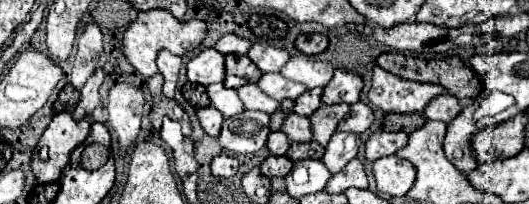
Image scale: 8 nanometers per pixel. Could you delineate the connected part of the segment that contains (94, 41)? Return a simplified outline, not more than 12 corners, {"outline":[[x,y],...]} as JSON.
{"outline":[[86,25],[70,73],[82,89],[94,69],[104,65],[102,33]]}

